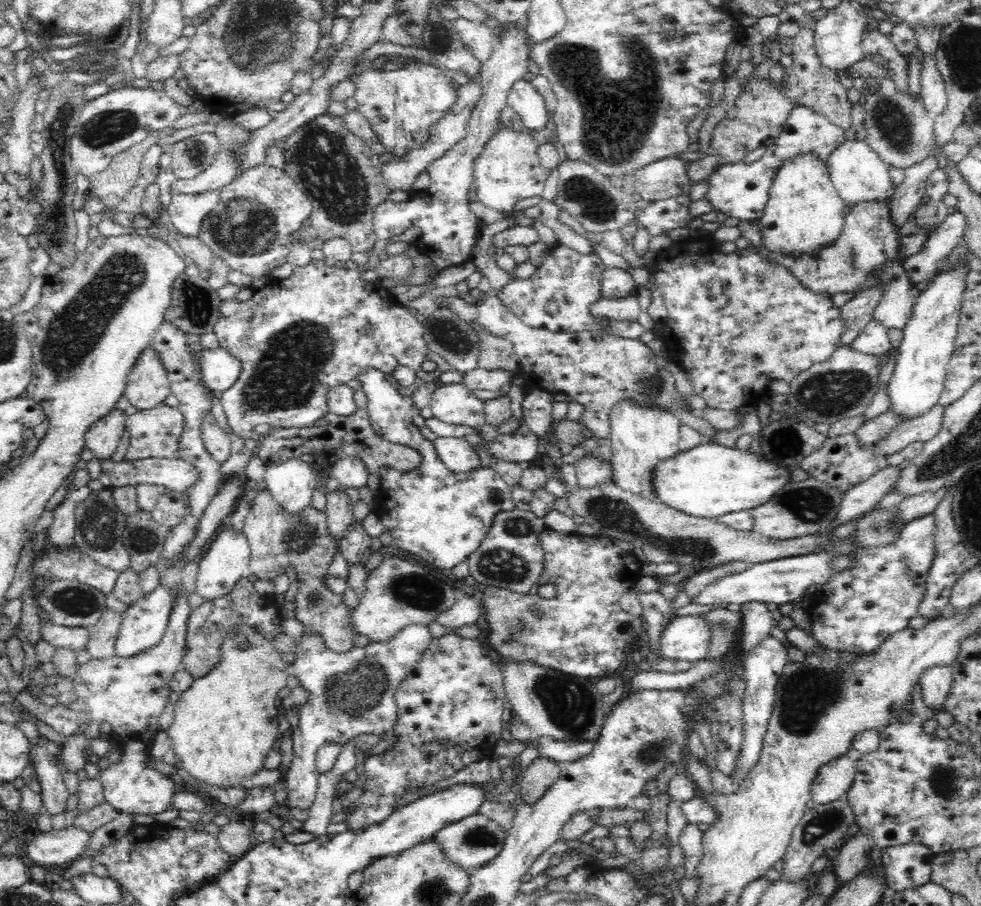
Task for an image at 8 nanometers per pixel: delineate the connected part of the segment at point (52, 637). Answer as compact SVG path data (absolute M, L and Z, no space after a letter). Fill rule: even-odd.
M48 621L40 628L40 638L48 641L54 648L71 648L80 651L90 638L90 628L83 626L60 626Z

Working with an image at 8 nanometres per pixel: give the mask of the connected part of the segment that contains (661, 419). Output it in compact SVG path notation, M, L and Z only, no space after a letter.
M622 400L618 404L614 404L610 411L610 432L609 439L611 440L612 456L611 463L613 466L613 482L624 492L630 492L634 495L656 502L654 483L654 468L662 462L668 460L672 456L679 453L679 414L670 412L659 406L642 406L633 400Z

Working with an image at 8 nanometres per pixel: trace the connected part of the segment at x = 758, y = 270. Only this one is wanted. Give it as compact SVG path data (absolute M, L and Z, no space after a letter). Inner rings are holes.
M688 242L684 246L676 244L670 250L661 253L658 256L656 268L654 268L654 279L662 295L665 307L667 308L667 317L664 320L664 332L662 332L662 341L671 354L671 357L679 362L686 370L690 379L693 392L705 398L708 408L718 408L718 410L737 410L740 406L752 406L763 400L769 394L769 381L784 380L792 382L793 378L798 376L799 372L804 372L813 364L821 363L830 358L830 354L837 350L838 340L844 333L844 321L840 317L840 307L832 303L833 298L822 294L816 294L804 287L788 268L783 268L775 262L771 262L769 256L764 253L758 253L752 249L736 249L732 254L723 254L722 252L712 252L708 256L700 254L700 242Z

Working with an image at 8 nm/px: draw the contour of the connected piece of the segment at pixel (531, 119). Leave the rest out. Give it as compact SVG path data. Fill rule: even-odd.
M517 80L510 88L507 96L507 106L514 109L523 119L526 131L545 131L548 122L548 109L544 105L544 97L530 81Z

